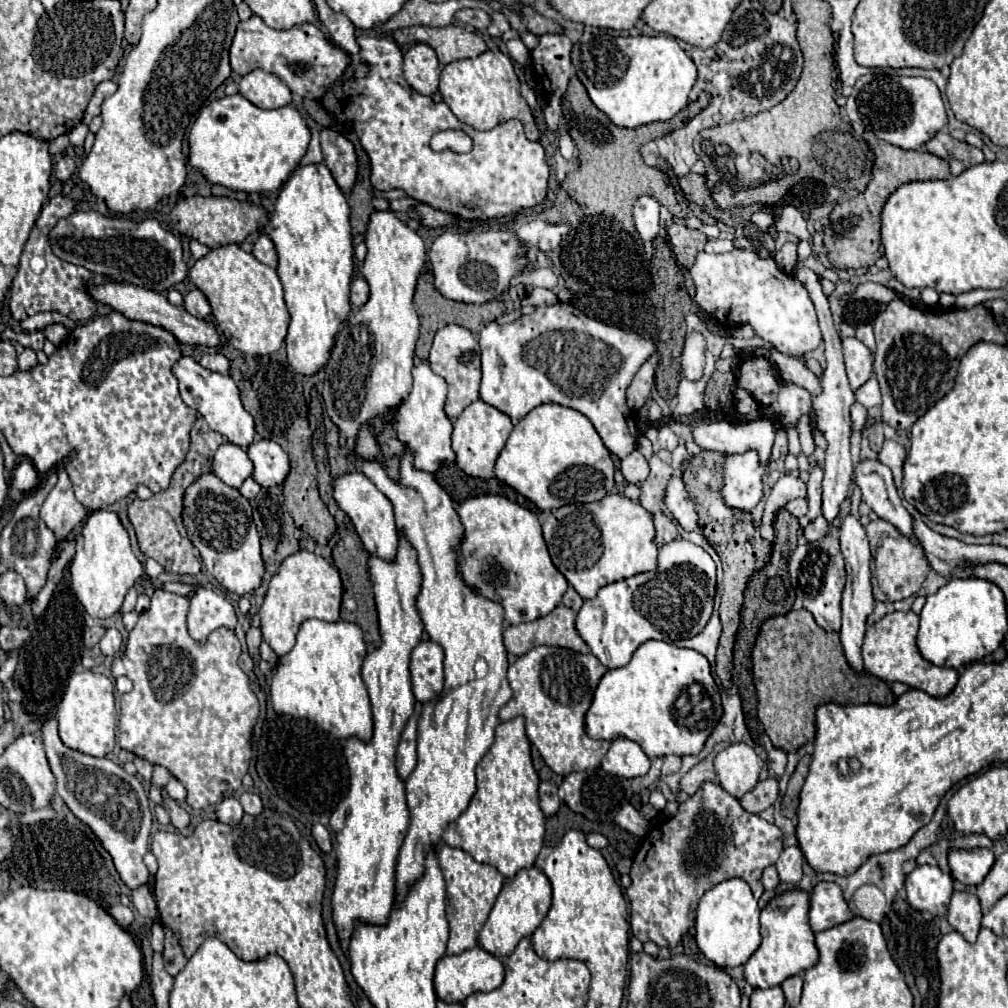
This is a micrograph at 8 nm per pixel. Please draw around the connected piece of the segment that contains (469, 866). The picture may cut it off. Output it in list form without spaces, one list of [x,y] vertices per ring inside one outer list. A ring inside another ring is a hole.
[[[442,846],[438,854],[438,864],[446,880],[446,918],[450,924],[450,938],[448,938],[448,956],[462,954],[478,944],[478,934],[482,924],[486,922],[498,894],[502,888],[504,878],[498,874],[496,868],[488,864],[476,862],[468,852],[460,848]]]

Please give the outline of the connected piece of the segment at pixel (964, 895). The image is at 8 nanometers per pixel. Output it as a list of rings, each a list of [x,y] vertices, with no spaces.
[[[962,890],[952,894],[948,908],[948,922],[958,930],[968,942],[974,942],[982,922],[982,908],[978,896],[972,890]]]

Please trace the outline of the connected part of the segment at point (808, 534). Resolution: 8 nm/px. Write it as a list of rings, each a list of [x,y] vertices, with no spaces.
[[[818,516],[818,518],[812,520],[812,522],[808,522],[808,526],[804,528],[804,538],[806,538],[808,542],[820,540],[820,538],[826,536],[826,534],[828,534],[828,522],[826,522],[822,516]]]

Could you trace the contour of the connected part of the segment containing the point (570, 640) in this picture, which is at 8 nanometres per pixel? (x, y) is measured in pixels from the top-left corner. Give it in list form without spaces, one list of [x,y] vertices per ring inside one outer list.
[[[558,604],[548,616],[542,616],[534,622],[508,626],[504,630],[504,646],[510,654],[516,656],[526,654],[530,648],[540,644],[562,646],[580,654],[590,654],[590,648],[574,628],[574,620],[576,612],[564,604]]]

